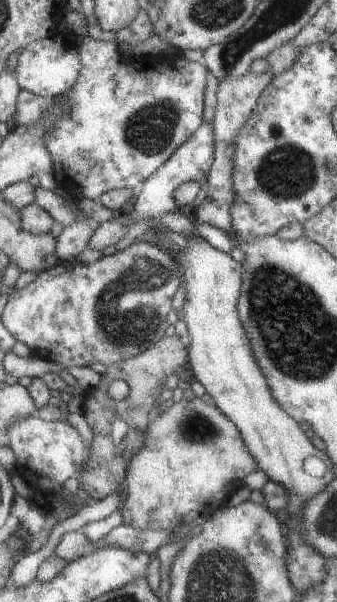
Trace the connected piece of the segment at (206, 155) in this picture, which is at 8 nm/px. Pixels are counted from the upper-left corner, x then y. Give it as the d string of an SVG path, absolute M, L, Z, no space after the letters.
M203 120L195 132L191 134L191 138L181 144L173 154L171 158L151 176L143 182L143 190L139 192L137 196L137 202L133 202L129 210L131 214L131 220L133 222L139 222L143 218L151 218L151 220L157 220L161 218L165 212L177 212L181 210L177 206L177 202L173 200L175 196L175 190L185 184L185 182L191 182L191 180L197 180L197 182L203 182L207 176L209 176L209 168L211 168L211 162L213 162L213 152L215 152L215 134L213 134L213 122L209 120Z

